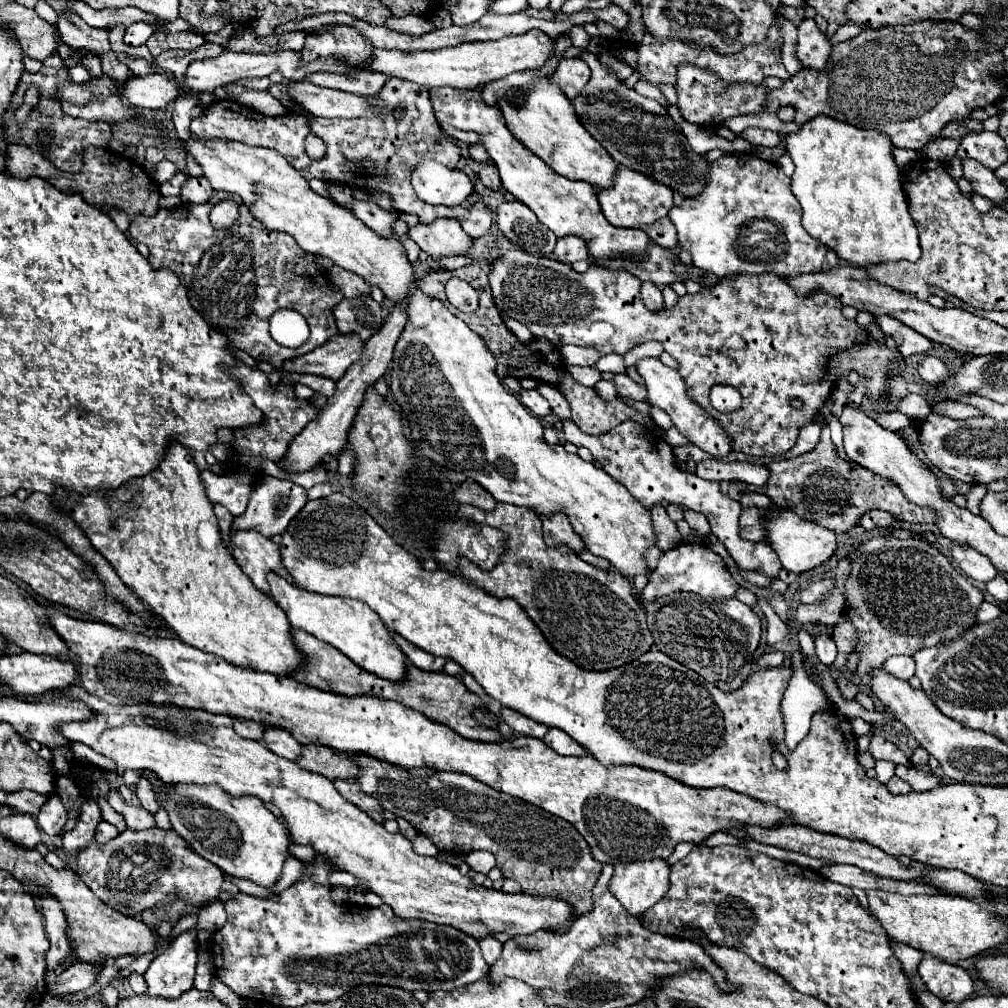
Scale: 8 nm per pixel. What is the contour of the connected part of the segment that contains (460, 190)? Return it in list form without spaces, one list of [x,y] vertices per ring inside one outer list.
[[[425,160],[411,175],[412,186],[419,198],[427,204],[459,206],[473,192],[473,184],[461,170],[451,170],[439,162]]]

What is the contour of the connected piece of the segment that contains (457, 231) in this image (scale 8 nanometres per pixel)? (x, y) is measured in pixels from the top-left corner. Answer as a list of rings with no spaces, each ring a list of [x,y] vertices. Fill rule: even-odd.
[[[439,218],[433,224],[417,224],[409,228],[409,238],[429,256],[467,256],[473,240],[455,218]]]

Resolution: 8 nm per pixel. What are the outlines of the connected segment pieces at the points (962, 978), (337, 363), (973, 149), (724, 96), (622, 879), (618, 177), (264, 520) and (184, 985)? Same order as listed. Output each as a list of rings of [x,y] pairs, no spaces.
[[[933,956],[921,960],[919,976],[929,992],[943,1002],[963,1002],[973,992],[973,980],[961,966],[941,962]]]
[[[333,336],[331,342],[319,346],[299,358],[283,362],[283,372],[299,374],[319,374],[339,380],[345,370],[359,360],[363,342],[357,336]]]
[[[969,132],[959,140],[959,158],[975,158],[991,170],[997,170],[1001,164],[1007,162],[1007,152],[1003,138],[997,132]]]
[[[681,64],[677,68],[677,86],[675,86],[675,90],[679,94],[681,116],[687,122],[701,124],[701,126],[721,124],[725,118],[739,116],[739,114],[755,114],[755,112],[761,110],[761,106],[765,102],[765,94],[767,94],[765,86],[757,86],[757,88],[749,86],[749,84],[727,86],[725,82],[719,82],[719,76],[715,76],[713,72],[691,66],[691,64]]]
[[[643,860],[615,866],[609,890],[627,908],[629,914],[639,916],[657,904],[669,888],[667,860]]]
[[[619,166],[615,170],[615,184],[611,188],[595,192],[605,218],[613,226],[621,228],[639,228],[643,224],[653,224],[655,220],[667,216],[673,206],[673,192],[667,190],[667,186],[659,186],[659,182],[655,182],[653,178],[647,178],[645,174],[639,174],[635,170],[627,170],[627,166]]]
[[[265,476],[261,478],[261,482],[255,486],[253,494],[251,494],[251,502],[247,504],[245,514],[241,514],[239,518],[235,518],[235,530],[245,530],[245,528],[253,528],[257,532],[263,532],[263,536],[271,538],[275,534],[283,534],[283,530],[287,528],[287,524],[299,514],[299,510],[309,502],[307,498],[307,490],[303,486],[293,484],[291,480],[279,480],[273,476]]]
[[[197,930],[179,934],[143,974],[149,996],[179,998],[193,986],[197,966]]]

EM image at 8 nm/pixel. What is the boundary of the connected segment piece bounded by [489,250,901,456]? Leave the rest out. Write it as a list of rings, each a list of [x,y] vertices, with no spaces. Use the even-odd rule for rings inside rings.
[[[509,250],[505,252],[503,256],[495,258],[491,262],[491,270],[489,270],[489,284],[491,284],[491,292],[493,292],[493,302],[495,302],[495,308],[499,310],[501,316],[507,316],[507,318],[513,318],[513,320],[519,320],[521,324],[527,324],[527,328],[531,328],[531,332],[535,334],[535,338],[543,338],[555,346],[559,344],[575,344],[575,346],[591,346],[595,350],[599,350],[601,354],[625,354],[629,352],[633,346],[637,344],[643,344],[643,342],[649,342],[649,340],[659,340],[663,342],[665,346],[665,352],[669,352],[677,364],[679,364],[679,374],[683,376],[685,380],[685,390],[687,390],[687,396],[691,400],[695,400],[711,418],[715,418],[723,430],[729,434],[731,438],[731,446],[733,450],[737,452],[743,452],[743,454],[751,454],[751,456],[779,456],[783,452],[787,452],[795,440],[797,440],[797,434],[799,430],[809,424],[815,416],[815,412],[821,408],[821,404],[829,398],[835,382],[843,376],[847,376],[851,370],[857,370],[857,374],[861,376],[867,376],[869,378],[869,384],[867,384],[867,394],[873,398],[873,400],[879,400],[885,392],[885,380],[889,376],[889,372],[897,366],[897,362],[901,360],[901,354],[899,352],[893,352],[889,350],[885,344],[877,344],[869,332],[861,330],[855,320],[847,320],[843,314],[841,314],[841,302],[833,296],[833,294],[827,294],[827,292],[821,292],[821,290],[815,290],[811,294],[805,294],[801,296],[799,292],[795,292],[795,288],[789,286],[787,278],[779,276],[779,274],[741,274],[741,276],[727,276],[727,278],[721,278],[715,286],[711,288],[701,288],[701,292],[697,294],[685,294],[679,298],[677,306],[673,310],[663,310],[663,312],[651,312],[643,306],[641,302],[641,292],[639,292],[639,286],[641,286],[641,280],[635,278],[633,274],[629,274],[627,270],[607,270],[603,266],[589,266],[587,272],[579,274],[575,272],[569,264],[563,264],[563,262],[557,262],[553,258],[545,258],[545,256],[533,256],[533,254],[527,254],[523,250]],[[713,384],[729,384],[729,386],[735,386],[741,396],[743,396],[743,406],[731,414],[721,414],[717,412],[711,404],[709,404],[709,390]],[[793,400],[803,400],[803,410],[795,410],[791,406]]]

